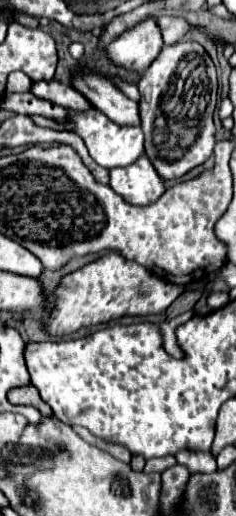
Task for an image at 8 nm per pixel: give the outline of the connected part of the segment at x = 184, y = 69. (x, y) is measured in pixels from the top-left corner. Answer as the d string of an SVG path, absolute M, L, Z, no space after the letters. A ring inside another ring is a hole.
M185 40L163 46L137 86L141 90L139 116L145 134L145 154L159 176L175 180L203 164L215 146L213 114L217 108L217 72L205 48Z

